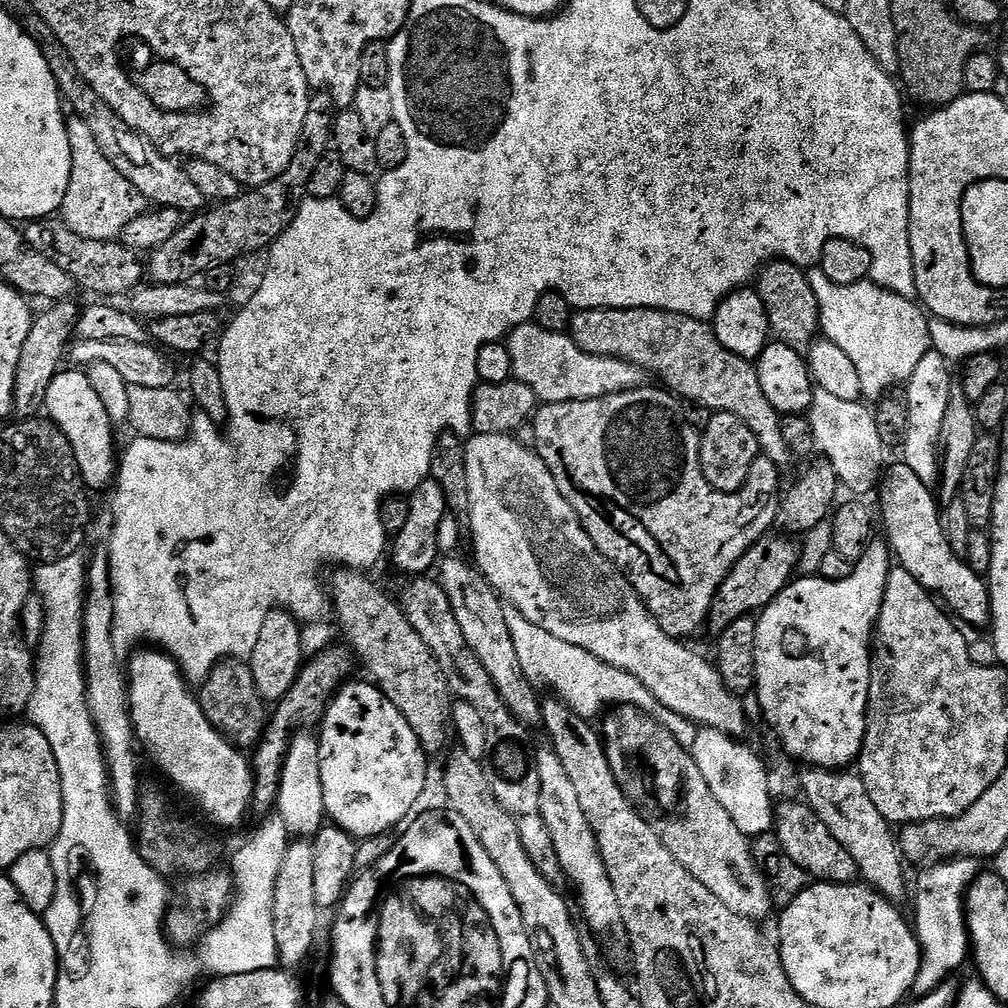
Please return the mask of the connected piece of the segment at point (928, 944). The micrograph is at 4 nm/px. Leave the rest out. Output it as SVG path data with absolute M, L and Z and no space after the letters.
M956 857L952 860L937 861L923 867L914 880L912 903L916 910L914 927L921 947L918 978L911 993L922 997L932 992L954 973L970 956L970 937L967 922L968 887L982 870L975 857Z

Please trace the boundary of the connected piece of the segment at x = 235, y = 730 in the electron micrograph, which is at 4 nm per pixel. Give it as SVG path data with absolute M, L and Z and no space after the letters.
M233 658L215 664L203 684L199 685L198 699L210 726L214 726L222 738L241 750L255 749L266 727L266 701L258 694L258 686L254 686L251 663Z

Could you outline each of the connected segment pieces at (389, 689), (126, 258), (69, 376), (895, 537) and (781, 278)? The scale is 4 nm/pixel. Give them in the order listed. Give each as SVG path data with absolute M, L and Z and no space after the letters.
M337 567L332 576L330 604L336 620L344 631L343 643L357 661L364 663L371 683L410 722L410 730L420 739L425 753L443 753L448 740L452 719L453 697L448 691L446 678L440 673L438 662L426 643L415 633L404 615L404 609L395 599L391 600L372 580L367 580L360 570Z
M49 218L47 220L37 220L27 223L24 228L24 239L32 249L37 250L38 253L44 257L49 258L55 264L65 270L74 278L77 287L83 288L98 294L100 298L112 298L108 296L125 296L131 295L136 289L141 287L146 276L146 270L141 260L137 255L130 251L125 245L117 241L103 241L96 239L82 238L81 235L74 234L68 227L65 226L62 220L56 218Z
M61 370L56 373L54 382L50 382L50 390L46 390L44 412L47 419L66 434L85 488L95 490L107 484L109 487L118 475L118 448L116 452L116 436L112 433L114 425L106 414L106 406L102 406L102 398L98 398L94 386L90 386L87 371L72 371L76 372Z
M897 462L894 465L891 463L883 471L878 485L879 492L878 516L882 532L885 532L885 541L899 567L913 574L928 592L937 597L942 596L945 600L943 603L959 621L979 628L987 627L992 615L987 581L965 559L953 553L933 489L922 482L908 464Z
M769 260L755 277L754 290L762 298L762 306L766 306L769 333L794 351L807 353L821 335L818 298L808 281L808 272L788 260Z

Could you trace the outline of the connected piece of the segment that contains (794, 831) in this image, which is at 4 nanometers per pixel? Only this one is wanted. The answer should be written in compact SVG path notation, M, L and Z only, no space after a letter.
M784 800L781 804L779 801L775 805L774 835L778 842L782 842L782 850L786 850L786 854L790 854L790 858L794 858L794 862L798 862L798 866L802 866L813 881L825 884L857 883L860 871L854 858L850 858L850 850L846 850L846 846L842 846L830 830L826 830L826 822L818 818L807 802L797 800Z

